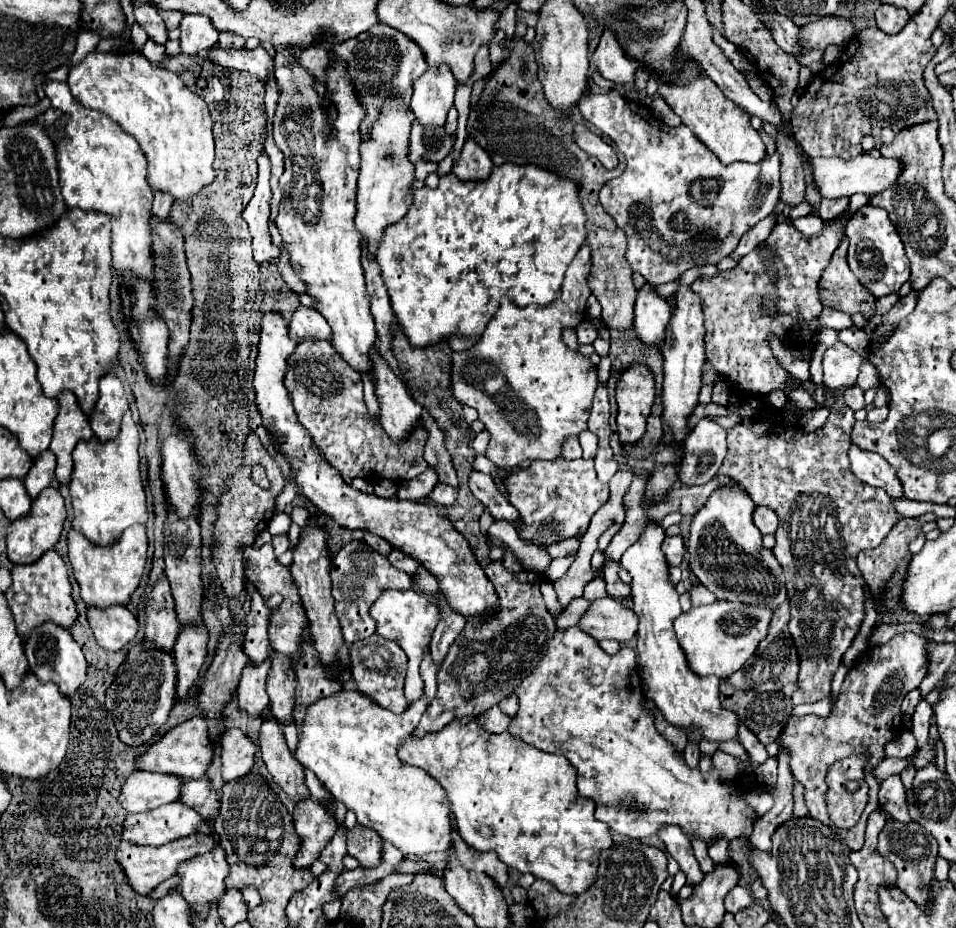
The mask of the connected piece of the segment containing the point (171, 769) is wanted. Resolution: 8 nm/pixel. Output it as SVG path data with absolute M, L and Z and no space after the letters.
M198 715L192 717L190 721L174 727L168 731L156 745L152 745L140 759L136 769L146 769L146 771L160 771L168 775L178 775L184 779L200 779L206 775L208 767L214 761L214 745L208 735L208 719Z

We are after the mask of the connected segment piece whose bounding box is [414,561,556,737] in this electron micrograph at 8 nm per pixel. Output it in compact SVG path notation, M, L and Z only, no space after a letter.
M492 561L484 571L496 587L500 609L488 621L486 617L468 619L460 637L450 645L438 671L438 693L414 731L418 737L442 729L454 717L482 715L502 699L514 695L526 675L538 667L550 637L556 633L556 619L548 613L540 593L540 583L548 581L544 573L530 569L510 573L502 561Z

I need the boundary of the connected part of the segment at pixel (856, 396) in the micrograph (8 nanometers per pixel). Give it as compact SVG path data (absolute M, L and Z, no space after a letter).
M858 385L846 389L844 393L844 401L853 411L858 411L866 406L864 391L862 391Z

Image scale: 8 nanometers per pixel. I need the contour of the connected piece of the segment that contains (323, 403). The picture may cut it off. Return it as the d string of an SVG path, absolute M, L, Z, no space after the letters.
M300 341L296 351L286 359L284 385L290 393L300 425L312 435L312 443L324 453L324 459L338 469L346 483L356 477L370 477L370 473L374 479L384 477L390 481L406 481L418 477L428 467L422 457L426 443L426 431L422 425L418 425L404 445L394 445L378 421L372 421L366 411L360 375L338 357L330 341Z

